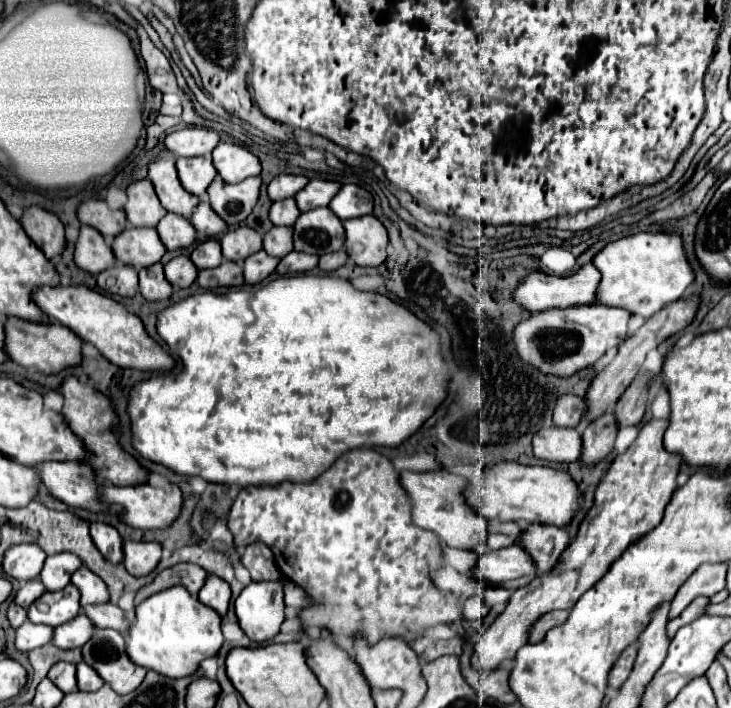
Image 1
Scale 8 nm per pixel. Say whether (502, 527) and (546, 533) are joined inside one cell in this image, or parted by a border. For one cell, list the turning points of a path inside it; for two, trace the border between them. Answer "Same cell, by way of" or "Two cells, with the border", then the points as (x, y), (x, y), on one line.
Two cells, with the border (516, 541), (520, 537), (523, 528), (522, 522)

